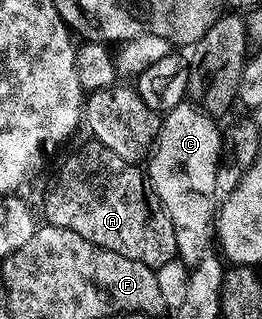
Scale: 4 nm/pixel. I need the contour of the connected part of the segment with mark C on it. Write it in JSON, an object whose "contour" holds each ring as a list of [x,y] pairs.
{"contour":[[[194,102],[178,103],[162,116],[157,142],[145,163],[150,190],[173,225],[178,258],[187,265],[201,261],[209,254],[207,246],[213,243],[213,222],[217,217],[215,178],[221,154],[221,127],[219,131],[215,123],[218,122]]]}

